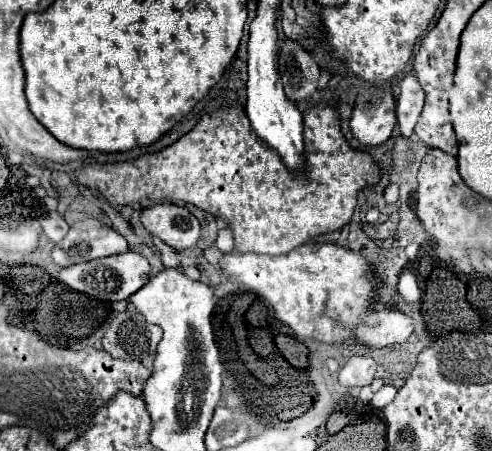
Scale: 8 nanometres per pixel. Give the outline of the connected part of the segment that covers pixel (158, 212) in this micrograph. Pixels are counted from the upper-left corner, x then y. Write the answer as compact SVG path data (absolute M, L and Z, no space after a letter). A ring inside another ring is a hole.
M158 203L142 209L142 225L174 249L194 247L200 239L198 219L180 205Z

